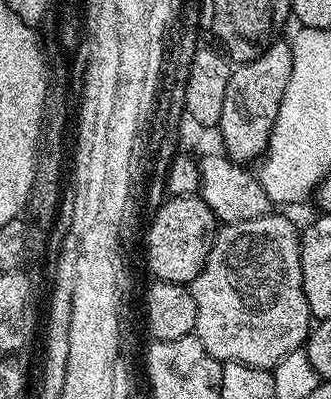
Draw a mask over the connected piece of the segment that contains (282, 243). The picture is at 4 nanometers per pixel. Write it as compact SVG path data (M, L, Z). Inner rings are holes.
M271 212L259 218L223 225L215 233L204 268L189 283L188 289L196 300L194 334L219 362L239 362L252 368L270 370L288 352L299 349L310 336L312 315L304 296L304 280L300 268L299 227L294 227L282 214Z

